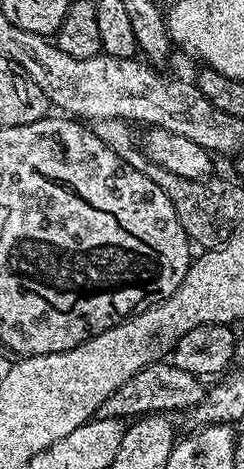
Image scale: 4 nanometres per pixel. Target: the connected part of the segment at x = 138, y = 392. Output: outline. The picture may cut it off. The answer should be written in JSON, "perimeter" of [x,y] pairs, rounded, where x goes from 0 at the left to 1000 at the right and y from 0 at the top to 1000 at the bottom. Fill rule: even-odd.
{"perimeter":[[[660,765],[516,808],[516,817],[500,817],[500,825],[484,825],[484,834],[467,834],[467,842],[451,842],[434,859],[418,859],[406,887],[557,893],[611,881],[705,885],[717,872],[766,876],[844,851],[836,821],[840,814],[779,791],[746,791],[746,783]]]}

